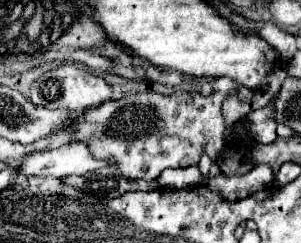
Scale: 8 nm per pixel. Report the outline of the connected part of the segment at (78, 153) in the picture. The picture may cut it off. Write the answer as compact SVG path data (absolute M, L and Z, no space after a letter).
M72 142L54 150L42 150L26 156L20 162L18 174L64 178L70 174L84 176L86 172L92 172L100 166L104 166L104 162L92 158L92 154L88 152L88 146L84 146L82 142Z

